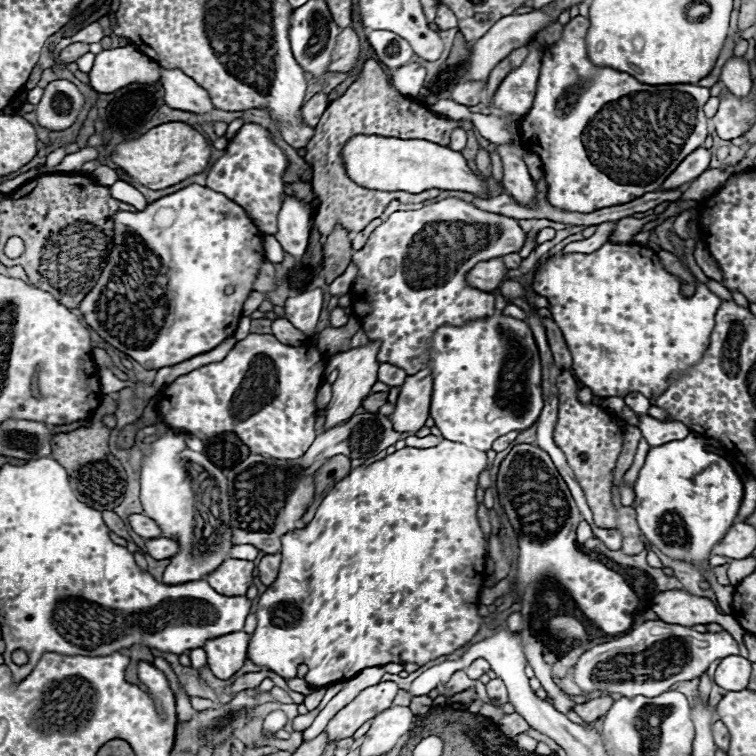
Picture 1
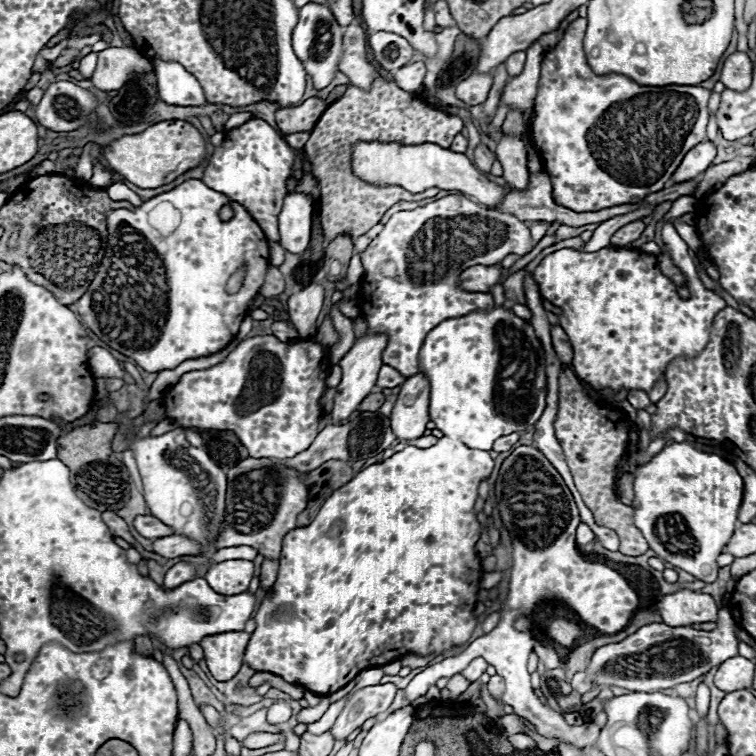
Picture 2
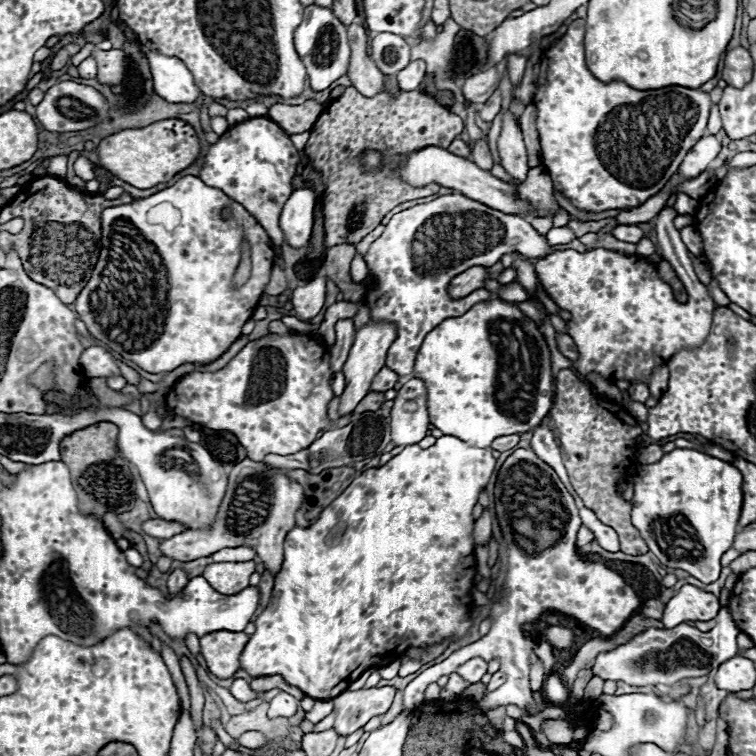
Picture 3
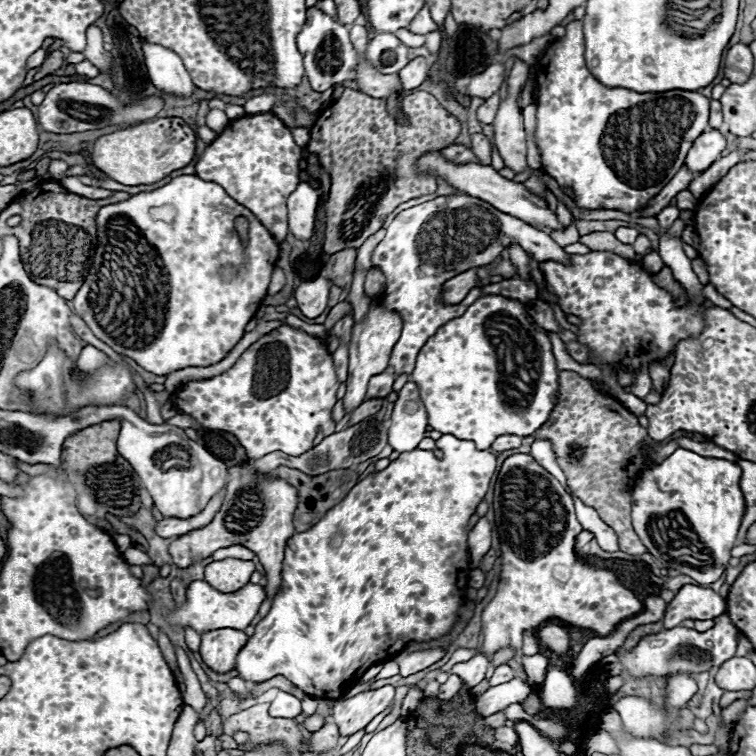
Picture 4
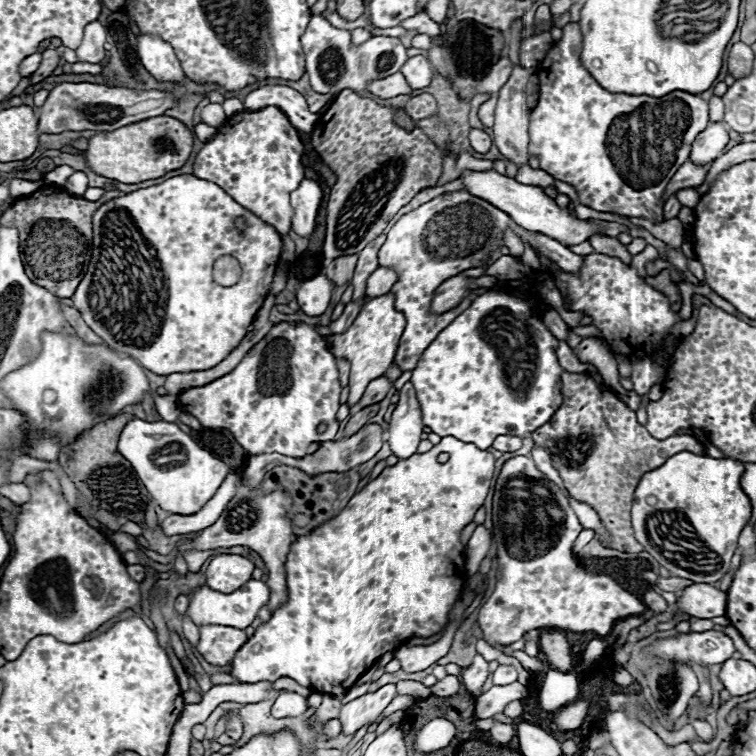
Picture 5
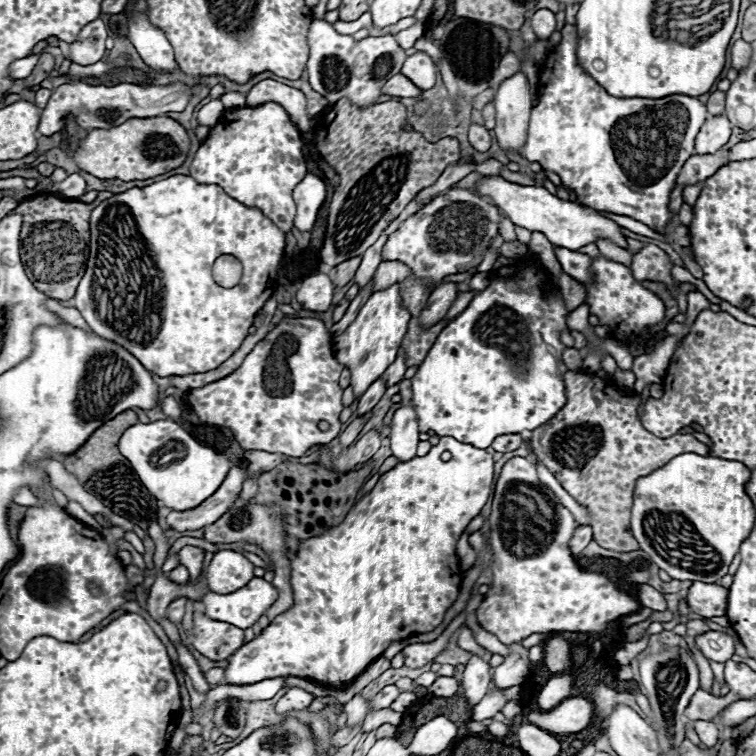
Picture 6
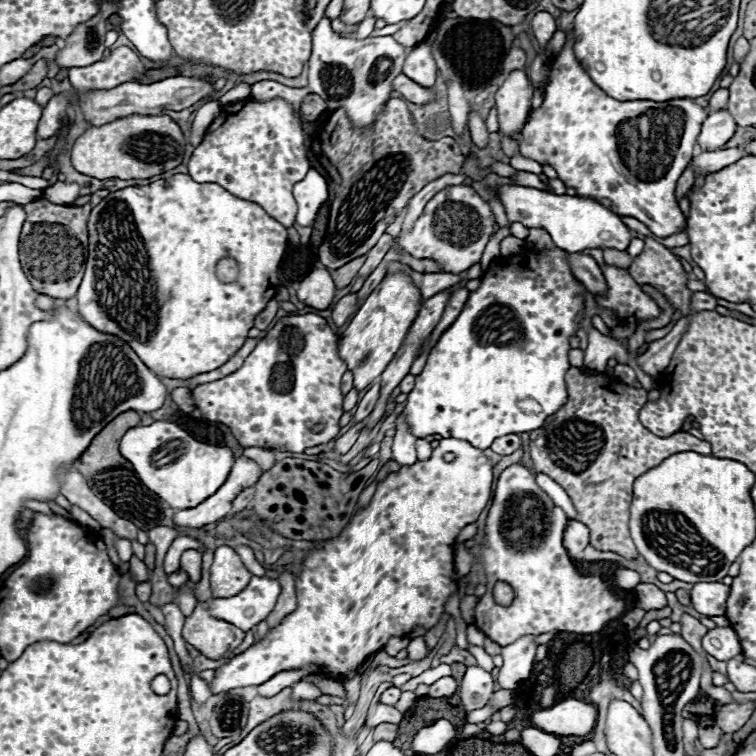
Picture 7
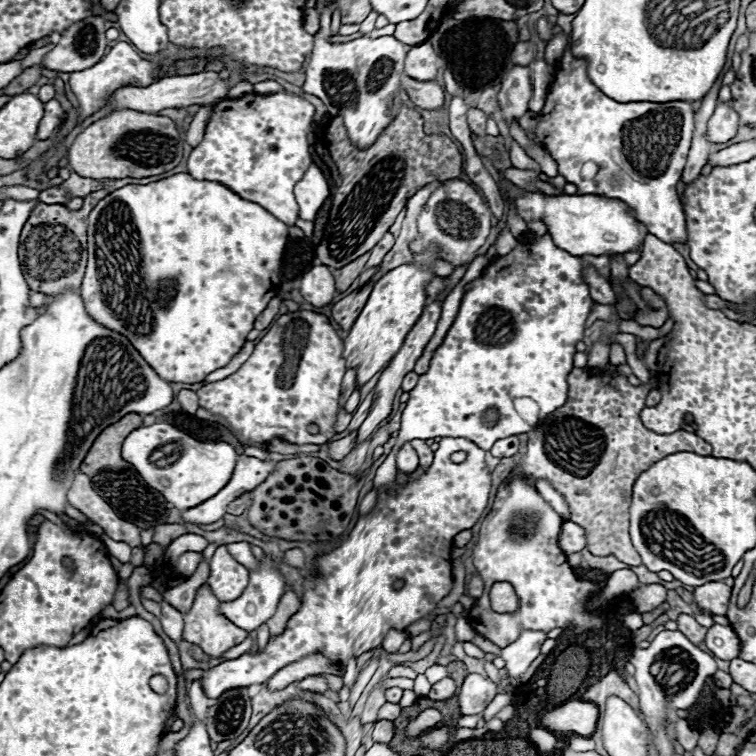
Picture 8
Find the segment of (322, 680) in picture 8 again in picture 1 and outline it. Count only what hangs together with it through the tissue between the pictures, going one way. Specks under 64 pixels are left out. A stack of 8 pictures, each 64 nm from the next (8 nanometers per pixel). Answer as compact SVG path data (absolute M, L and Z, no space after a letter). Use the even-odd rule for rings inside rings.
M274 710L274 712L270 712L270 714L264 718L264 734L270 736L270 734L278 732L280 728L286 726L286 722L288 722L286 712L282 712L282 710Z

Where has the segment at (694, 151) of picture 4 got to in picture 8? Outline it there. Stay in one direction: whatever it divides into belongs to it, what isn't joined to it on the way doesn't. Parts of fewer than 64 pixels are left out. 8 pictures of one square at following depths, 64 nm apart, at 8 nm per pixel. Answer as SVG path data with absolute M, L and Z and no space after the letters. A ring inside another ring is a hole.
M720 102L708 122L708 140L710 142L728 142L730 138L736 136L738 130L738 112L728 104Z

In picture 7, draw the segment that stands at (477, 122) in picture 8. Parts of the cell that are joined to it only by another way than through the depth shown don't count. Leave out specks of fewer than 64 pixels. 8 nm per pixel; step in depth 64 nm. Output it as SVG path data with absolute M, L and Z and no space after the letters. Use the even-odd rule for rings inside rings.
M470 112L470 116L468 116L468 128L470 128L472 142L478 144L480 148L484 148L486 142L488 142L488 130L486 130L484 118L480 114L476 114L476 112Z

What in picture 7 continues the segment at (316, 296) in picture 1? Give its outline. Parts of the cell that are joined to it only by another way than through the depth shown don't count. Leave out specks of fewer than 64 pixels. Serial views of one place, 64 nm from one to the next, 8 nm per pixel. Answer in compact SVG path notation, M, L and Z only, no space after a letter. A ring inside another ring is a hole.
M314 268L302 282L298 288L298 298L300 302L318 308L318 310L326 310L332 304L336 286L330 278L330 272L326 268Z

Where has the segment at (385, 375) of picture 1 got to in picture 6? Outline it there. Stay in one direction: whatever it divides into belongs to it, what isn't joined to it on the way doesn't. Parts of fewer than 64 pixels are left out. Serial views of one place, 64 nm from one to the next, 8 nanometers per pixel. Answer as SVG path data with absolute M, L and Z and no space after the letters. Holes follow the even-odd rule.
M380 378L376 382L372 382L372 386L364 392L364 396L360 398L360 402L356 406L356 416L362 416L362 414L370 412L378 404L378 400L384 396L384 392L386 392L386 386L382 384Z

